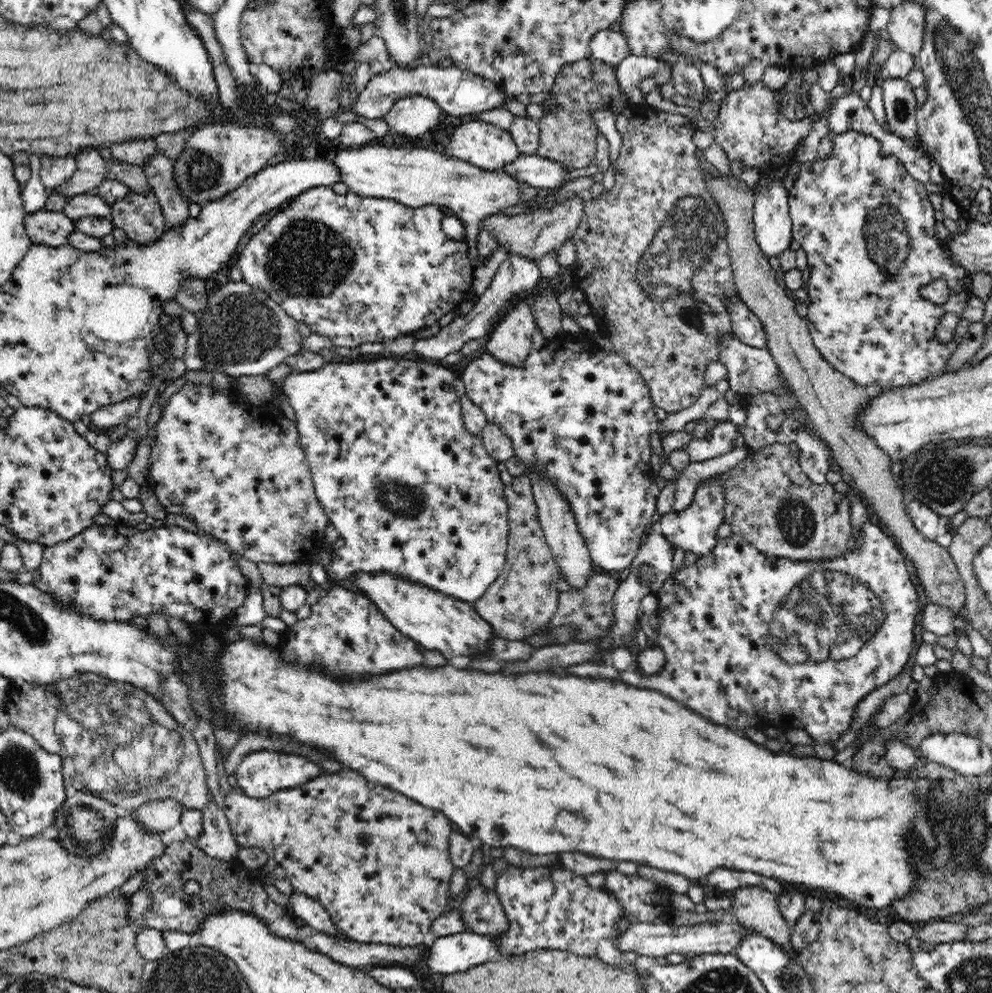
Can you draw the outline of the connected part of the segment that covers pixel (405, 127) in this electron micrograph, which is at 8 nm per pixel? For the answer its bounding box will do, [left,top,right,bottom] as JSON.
[382,94,441,136]

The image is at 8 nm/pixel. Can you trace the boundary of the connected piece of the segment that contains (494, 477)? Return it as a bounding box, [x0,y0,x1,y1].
[282,356,509,605]

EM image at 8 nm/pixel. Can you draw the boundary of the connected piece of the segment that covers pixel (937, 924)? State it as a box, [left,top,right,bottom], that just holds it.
[914,917,972,945]

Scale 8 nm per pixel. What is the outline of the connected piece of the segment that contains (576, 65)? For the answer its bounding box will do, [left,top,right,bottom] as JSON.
[536,57,606,170]

